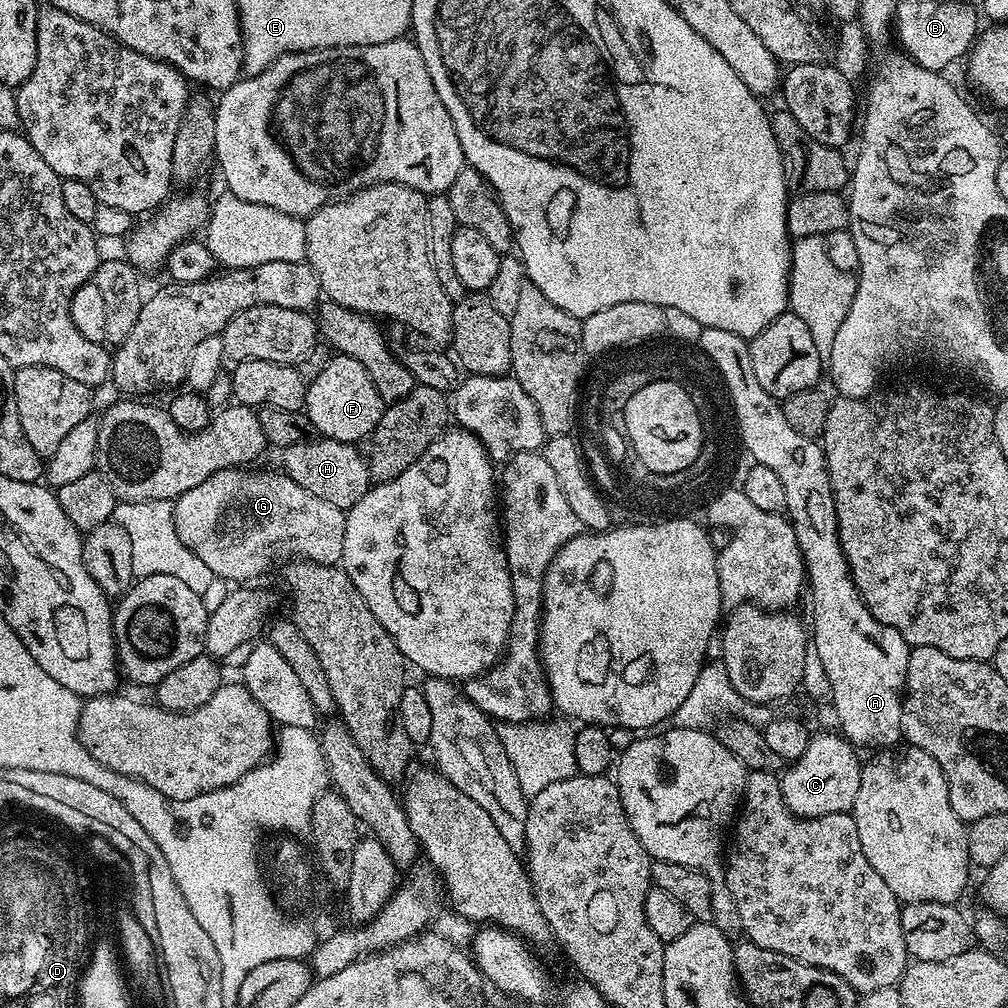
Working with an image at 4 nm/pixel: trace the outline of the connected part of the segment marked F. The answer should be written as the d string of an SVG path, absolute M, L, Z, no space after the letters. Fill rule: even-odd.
M336 354L329 359L326 370L308 381L302 411L323 439L356 444L367 441L374 426L378 426L385 407L386 401L378 394L370 374L366 374L366 366L354 362L354 358Z

